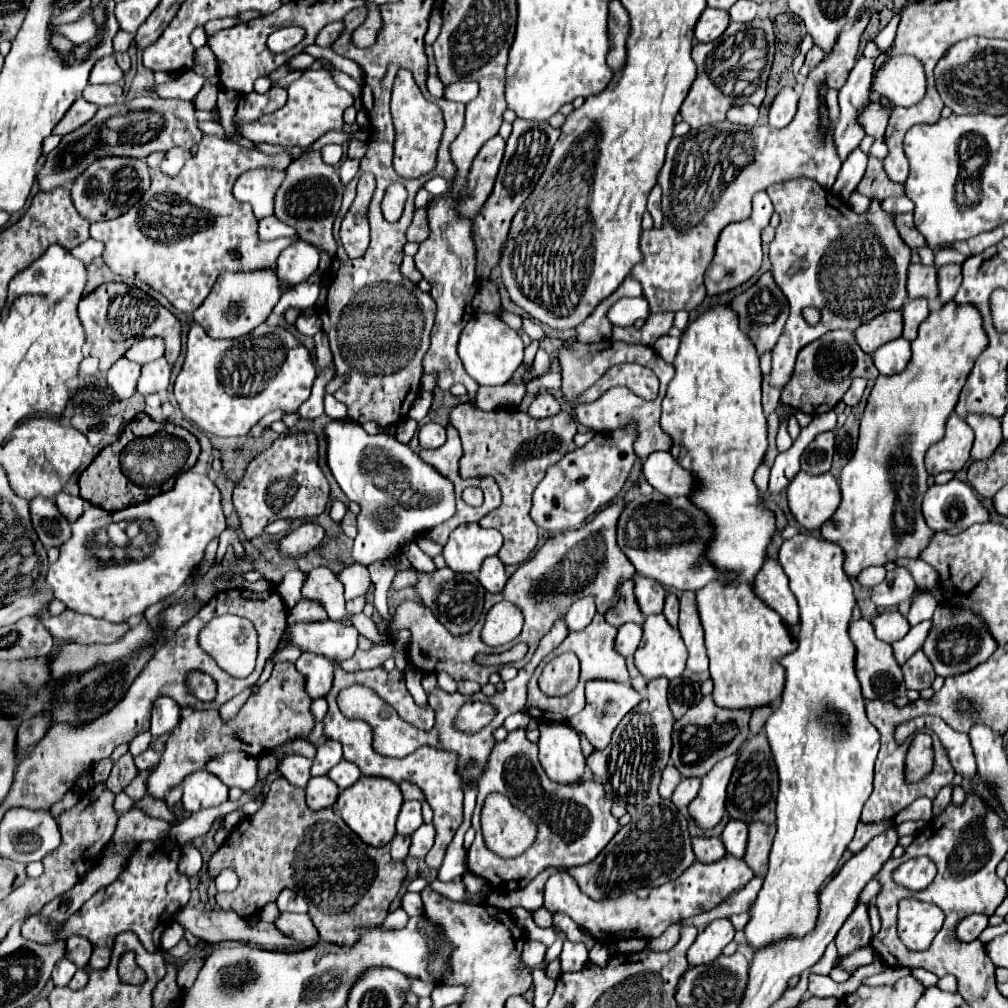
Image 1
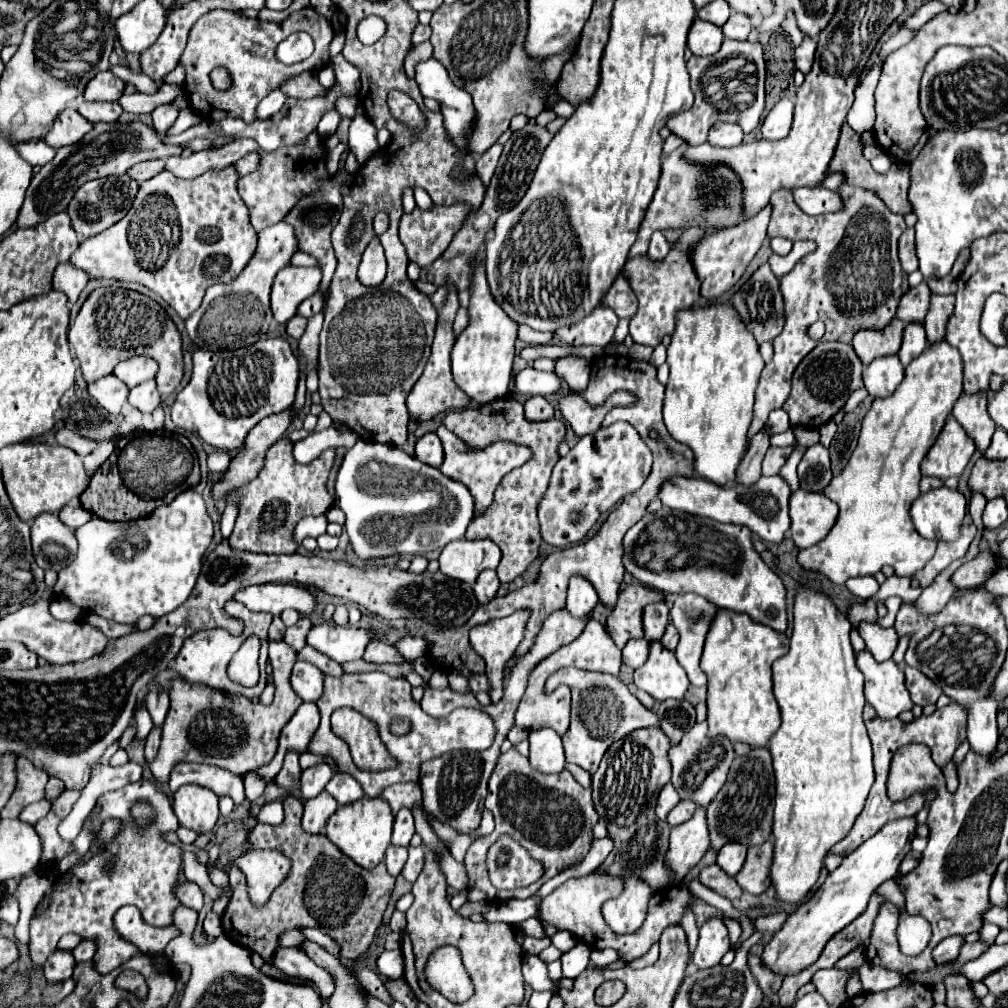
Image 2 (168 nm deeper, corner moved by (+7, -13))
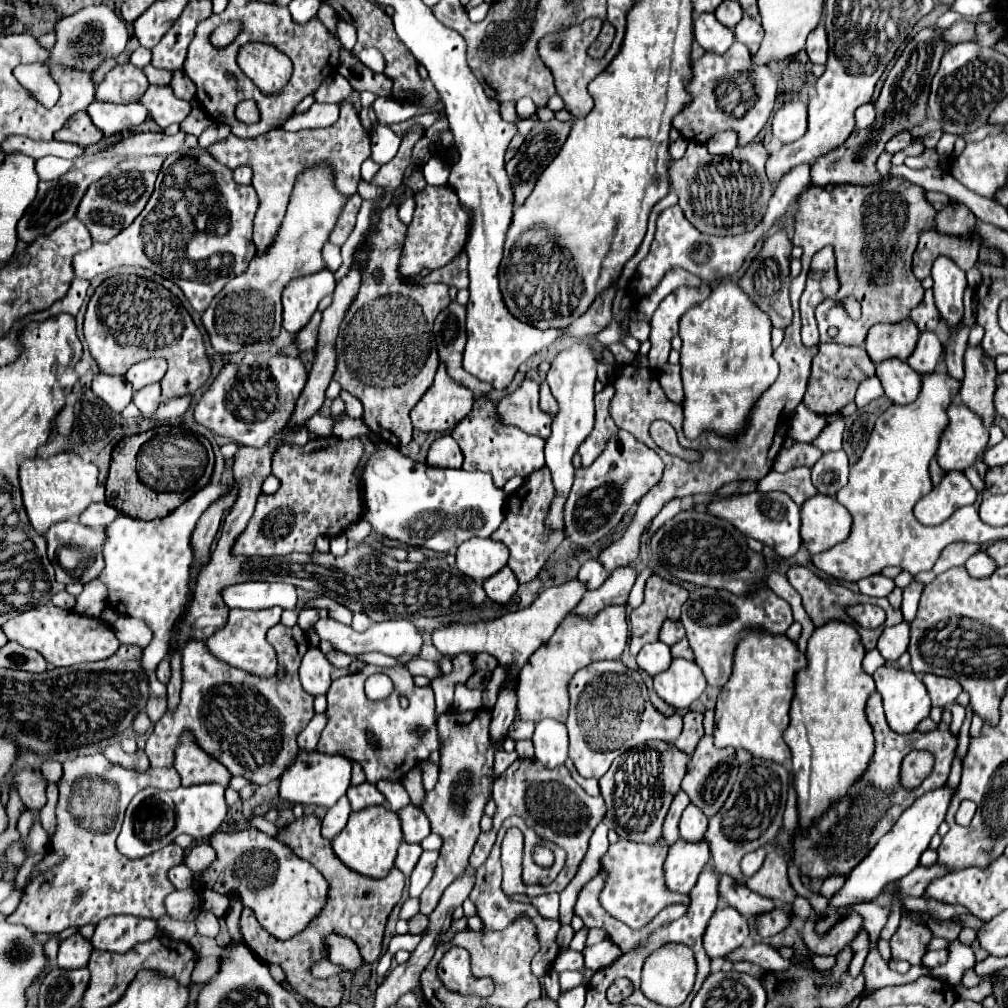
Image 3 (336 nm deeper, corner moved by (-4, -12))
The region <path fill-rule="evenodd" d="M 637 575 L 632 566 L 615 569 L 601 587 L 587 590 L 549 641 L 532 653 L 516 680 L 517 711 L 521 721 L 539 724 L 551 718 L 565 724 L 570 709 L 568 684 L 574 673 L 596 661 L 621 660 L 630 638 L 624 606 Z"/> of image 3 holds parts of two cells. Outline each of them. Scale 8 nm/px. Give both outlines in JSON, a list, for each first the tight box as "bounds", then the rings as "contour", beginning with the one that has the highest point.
[{"bounds":[566,566,638,620],"contour":[[[632,566],[615,569],[607,576],[601,587],[587,590],[566,618],[592,620],[605,607],[625,606],[627,597],[629,597],[629,591],[631,591],[637,575],[638,572]]]},{"bounds":[516,605,630,724],"contour":[[[621,605],[605,607],[592,620],[566,618],[549,641],[532,653],[516,680],[517,711],[521,721],[539,724],[551,718],[565,724],[570,709],[568,684],[574,673],[596,661],[621,660],[630,638],[625,609]]]}]

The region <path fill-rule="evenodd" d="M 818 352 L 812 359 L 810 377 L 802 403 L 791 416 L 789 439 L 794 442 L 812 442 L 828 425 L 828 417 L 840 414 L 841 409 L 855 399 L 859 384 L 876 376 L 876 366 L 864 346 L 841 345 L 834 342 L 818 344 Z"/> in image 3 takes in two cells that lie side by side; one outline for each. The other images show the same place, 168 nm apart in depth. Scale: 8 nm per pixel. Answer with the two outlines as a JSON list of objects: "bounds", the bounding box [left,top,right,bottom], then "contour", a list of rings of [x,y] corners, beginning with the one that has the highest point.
[{"bounds":[802,342,876,418],"contour":[[[828,342],[818,344],[817,348],[818,352],[812,359],[810,377],[802,402],[813,413],[828,418],[840,414],[847,403],[854,401],[859,384],[869,377],[876,376],[876,366],[869,358],[864,346]]]},{"bounds":[789,402,828,442],"contour":[[[802,402],[797,405],[791,416],[789,439],[794,442],[812,442],[825,429],[828,422],[827,417],[813,413]]]}]

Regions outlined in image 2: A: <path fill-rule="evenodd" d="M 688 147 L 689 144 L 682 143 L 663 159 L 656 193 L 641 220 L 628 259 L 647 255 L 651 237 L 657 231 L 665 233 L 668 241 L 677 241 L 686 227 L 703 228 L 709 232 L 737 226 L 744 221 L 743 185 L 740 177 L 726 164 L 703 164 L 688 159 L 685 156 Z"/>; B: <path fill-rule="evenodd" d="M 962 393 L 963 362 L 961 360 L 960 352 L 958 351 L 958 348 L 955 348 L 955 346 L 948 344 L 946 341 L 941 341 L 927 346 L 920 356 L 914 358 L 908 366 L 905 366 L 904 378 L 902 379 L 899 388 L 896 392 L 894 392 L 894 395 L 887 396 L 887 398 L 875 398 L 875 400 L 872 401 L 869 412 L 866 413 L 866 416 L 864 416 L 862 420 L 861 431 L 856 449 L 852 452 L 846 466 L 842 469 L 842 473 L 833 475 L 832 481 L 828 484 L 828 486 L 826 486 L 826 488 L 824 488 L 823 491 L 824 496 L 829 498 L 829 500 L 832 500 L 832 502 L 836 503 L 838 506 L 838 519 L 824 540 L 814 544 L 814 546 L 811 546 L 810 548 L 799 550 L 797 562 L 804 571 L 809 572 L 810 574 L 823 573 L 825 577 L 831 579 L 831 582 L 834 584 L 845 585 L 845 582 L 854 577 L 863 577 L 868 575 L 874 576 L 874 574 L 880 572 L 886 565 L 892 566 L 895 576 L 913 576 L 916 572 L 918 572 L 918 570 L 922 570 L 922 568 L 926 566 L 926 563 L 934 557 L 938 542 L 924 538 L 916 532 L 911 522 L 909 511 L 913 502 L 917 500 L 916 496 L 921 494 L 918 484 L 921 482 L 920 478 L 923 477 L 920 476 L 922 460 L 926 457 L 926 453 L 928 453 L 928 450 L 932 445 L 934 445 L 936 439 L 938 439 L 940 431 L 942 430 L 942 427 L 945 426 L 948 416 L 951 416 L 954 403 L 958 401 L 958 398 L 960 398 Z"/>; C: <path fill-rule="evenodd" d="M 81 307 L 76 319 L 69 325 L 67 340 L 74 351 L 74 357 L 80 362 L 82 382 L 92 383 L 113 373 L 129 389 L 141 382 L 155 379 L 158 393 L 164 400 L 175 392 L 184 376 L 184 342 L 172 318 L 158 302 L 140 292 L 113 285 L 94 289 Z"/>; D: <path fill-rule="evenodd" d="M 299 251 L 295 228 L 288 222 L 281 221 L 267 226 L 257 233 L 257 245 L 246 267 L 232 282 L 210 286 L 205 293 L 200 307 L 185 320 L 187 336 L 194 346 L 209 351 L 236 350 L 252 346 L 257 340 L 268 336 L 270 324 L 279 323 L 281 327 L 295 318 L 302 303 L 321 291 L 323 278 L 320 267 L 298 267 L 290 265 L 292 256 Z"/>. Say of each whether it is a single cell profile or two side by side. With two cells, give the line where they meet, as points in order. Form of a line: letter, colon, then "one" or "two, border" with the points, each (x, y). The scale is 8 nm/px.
A: one
B: one
C: two, border (113, 372), (112, 370), (121, 361), (132, 355), (149, 355), (157, 364), (154, 378)
D: two, border (290, 265), (280, 269), (273, 277), (270, 289), (270, 308), (274, 321)

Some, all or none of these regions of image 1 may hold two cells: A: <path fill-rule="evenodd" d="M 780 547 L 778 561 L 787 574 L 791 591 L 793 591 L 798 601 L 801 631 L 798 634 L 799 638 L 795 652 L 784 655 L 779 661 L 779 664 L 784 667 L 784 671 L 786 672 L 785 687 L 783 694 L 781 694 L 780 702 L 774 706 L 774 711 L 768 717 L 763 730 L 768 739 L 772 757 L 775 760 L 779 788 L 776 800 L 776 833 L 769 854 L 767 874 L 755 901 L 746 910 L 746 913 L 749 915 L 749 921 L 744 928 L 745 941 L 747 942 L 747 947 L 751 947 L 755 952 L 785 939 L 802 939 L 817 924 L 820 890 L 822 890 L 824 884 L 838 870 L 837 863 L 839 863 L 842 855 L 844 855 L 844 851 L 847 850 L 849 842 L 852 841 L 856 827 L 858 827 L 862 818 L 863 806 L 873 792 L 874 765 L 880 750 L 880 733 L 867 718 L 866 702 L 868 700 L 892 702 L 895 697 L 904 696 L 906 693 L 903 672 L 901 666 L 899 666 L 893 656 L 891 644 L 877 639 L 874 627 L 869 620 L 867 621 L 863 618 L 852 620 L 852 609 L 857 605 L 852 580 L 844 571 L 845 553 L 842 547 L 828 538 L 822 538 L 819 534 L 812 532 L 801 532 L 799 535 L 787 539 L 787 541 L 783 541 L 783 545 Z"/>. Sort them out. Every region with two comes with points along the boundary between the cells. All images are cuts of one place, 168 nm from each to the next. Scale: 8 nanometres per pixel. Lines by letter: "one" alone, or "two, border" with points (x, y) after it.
A: two, border (852, 620), (847, 627), (847, 633), (855, 652), (856, 679), (866, 701)

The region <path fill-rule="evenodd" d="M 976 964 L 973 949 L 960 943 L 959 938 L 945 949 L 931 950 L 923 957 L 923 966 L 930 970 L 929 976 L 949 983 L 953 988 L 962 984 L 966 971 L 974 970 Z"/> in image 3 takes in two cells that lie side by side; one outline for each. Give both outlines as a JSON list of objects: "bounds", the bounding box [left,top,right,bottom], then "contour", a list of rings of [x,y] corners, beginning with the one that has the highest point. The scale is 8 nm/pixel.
[{"bounds":[929,938,977,988],"contour":[[[959,938],[952,941],[946,949],[949,952],[947,963],[932,968],[929,976],[956,988],[962,984],[966,971],[975,969],[977,959],[975,959],[973,949],[960,943]]]},{"bounds":[923,948,949,970],"contour":[[[946,948],[938,949],[937,951],[931,950],[928,953],[926,953],[926,956],[923,957],[923,966],[931,970],[932,968],[943,965],[947,963],[948,954],[949,952]]]}]

